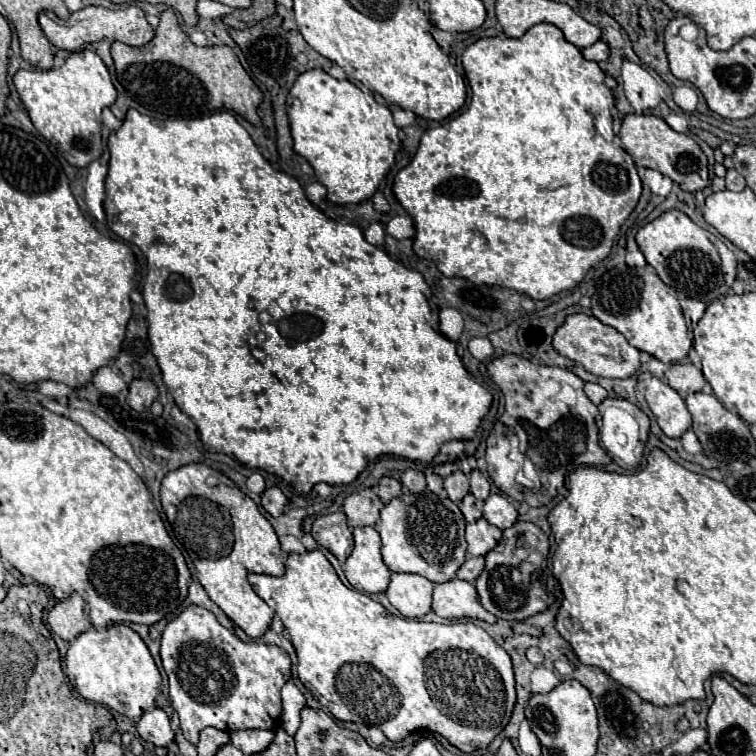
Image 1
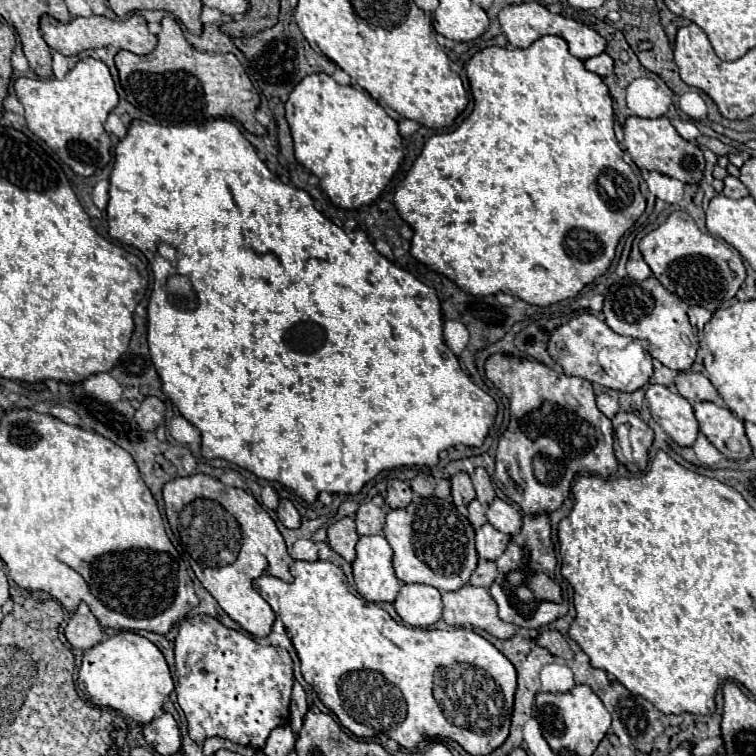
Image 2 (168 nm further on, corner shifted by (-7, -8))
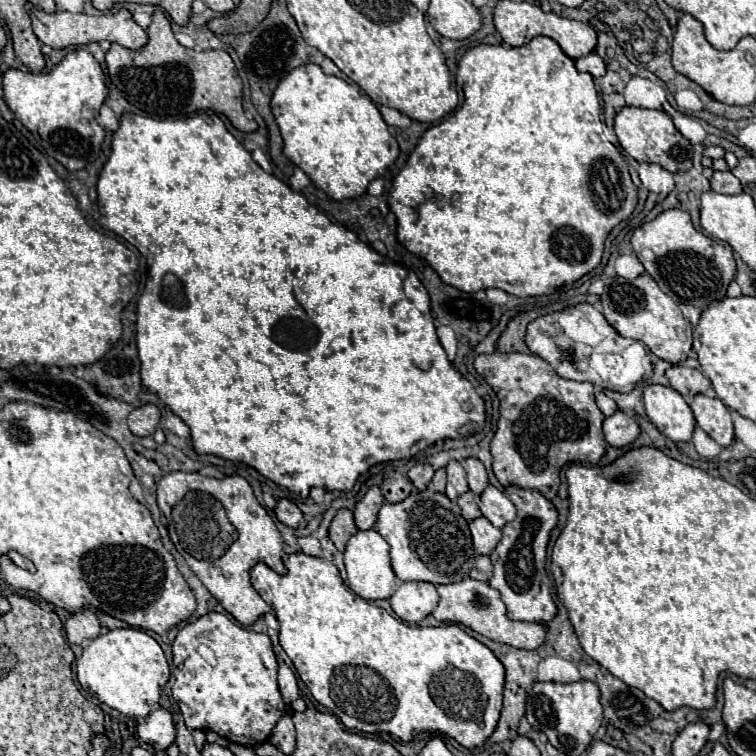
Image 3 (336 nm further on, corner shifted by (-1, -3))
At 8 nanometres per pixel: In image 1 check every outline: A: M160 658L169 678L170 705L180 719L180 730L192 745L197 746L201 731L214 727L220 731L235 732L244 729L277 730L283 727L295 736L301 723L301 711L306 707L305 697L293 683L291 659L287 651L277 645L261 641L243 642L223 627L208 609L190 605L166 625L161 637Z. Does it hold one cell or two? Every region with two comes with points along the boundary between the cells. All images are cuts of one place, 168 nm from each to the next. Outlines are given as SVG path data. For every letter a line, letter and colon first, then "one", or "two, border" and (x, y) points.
A: two, border (290, 680), (280, 689), (280, 726)

